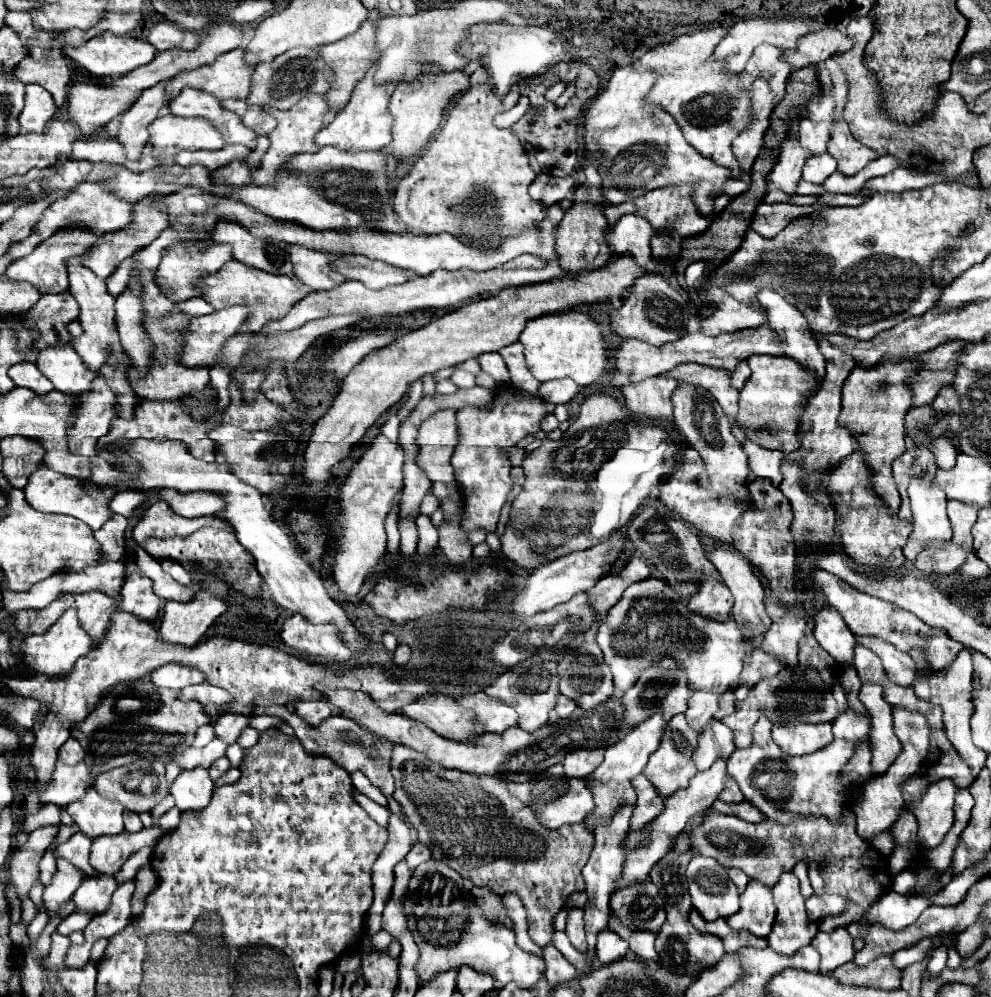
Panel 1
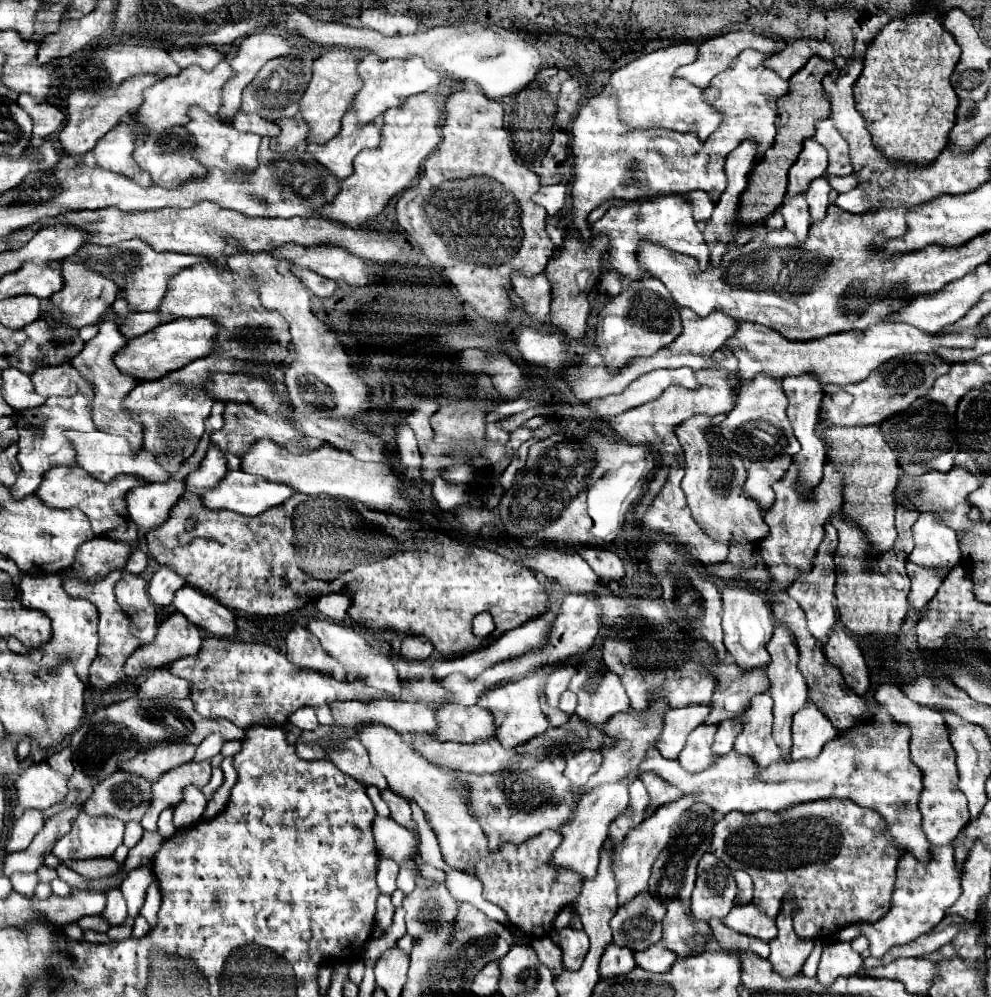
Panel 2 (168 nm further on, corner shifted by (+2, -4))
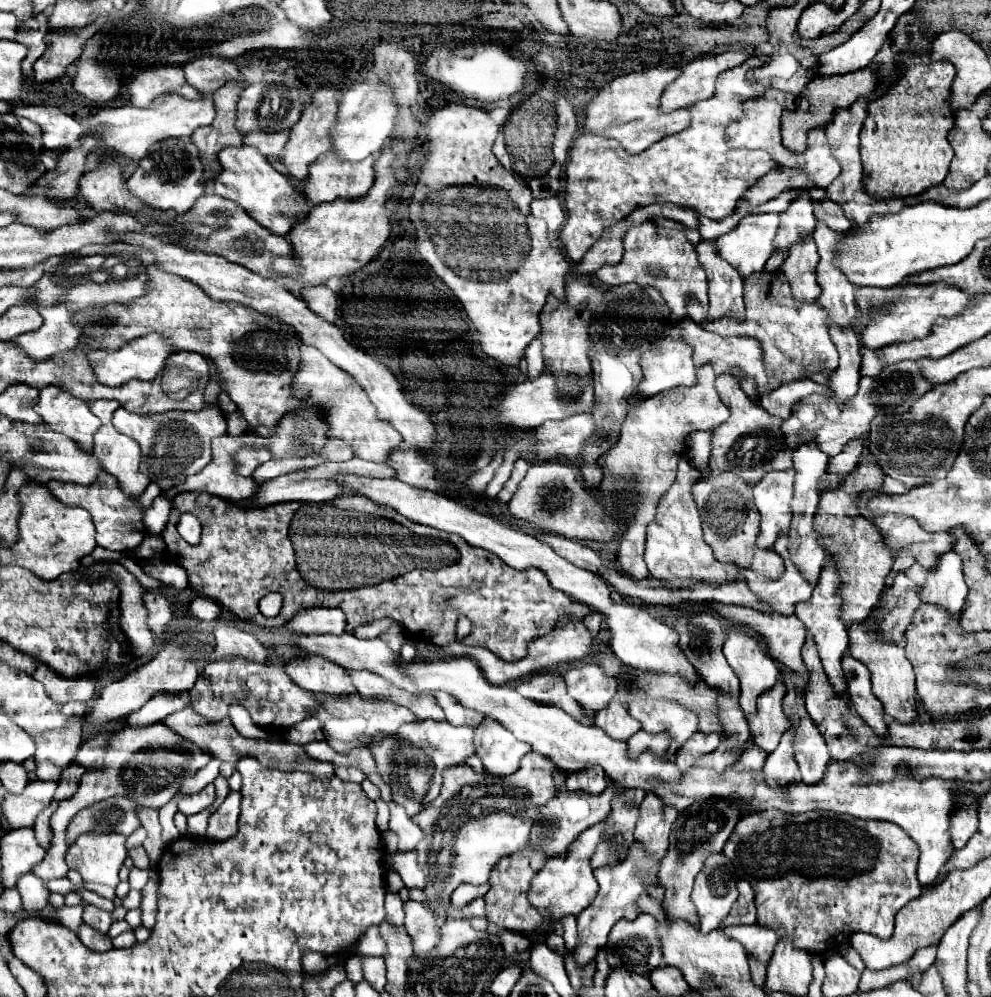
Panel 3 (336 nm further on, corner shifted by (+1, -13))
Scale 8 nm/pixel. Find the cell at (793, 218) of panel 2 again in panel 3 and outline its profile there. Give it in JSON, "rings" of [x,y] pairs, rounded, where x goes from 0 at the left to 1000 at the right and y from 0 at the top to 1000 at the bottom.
{"rings":[[[814,237],[810,245],[800,247],[792,265],[788,267],[790,275],[798,283],[798,293],[802,299],[810,303],[826,301],[826,285],[822,283],[822,267],[826,263],[826,255],[822,251],[822,243]]]}

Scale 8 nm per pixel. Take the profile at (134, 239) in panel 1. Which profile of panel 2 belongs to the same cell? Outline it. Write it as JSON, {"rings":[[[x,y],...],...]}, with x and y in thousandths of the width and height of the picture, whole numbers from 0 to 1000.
{"rings":[[[75,254],[69,258],[69,262],[63,262],[63,276],[65,276],[65,290],[54,294],[52,302],[65,312],[63,322],[71,324],[73,328],[81,330],[83,326],[95,326],[99,318],[105,314],[105,310],[117,300],[117,284],[111,282],[111,278],[85,268],[85,254]]]}

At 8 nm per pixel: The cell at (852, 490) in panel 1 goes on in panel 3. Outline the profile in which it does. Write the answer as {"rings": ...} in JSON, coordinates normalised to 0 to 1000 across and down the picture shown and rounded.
{"rings":[[[883,620],[859,628],[857,632],[857,654],[861,660],[871,664],[879,674],[881,684],[881,696],[891,704],[895,718],[899,718],[903,724],[921,724],[925,720],[925,694],[923,694],[923,674],[917,662],[913,660],[913,652],[903,646],[893,646],[887,642]]]}

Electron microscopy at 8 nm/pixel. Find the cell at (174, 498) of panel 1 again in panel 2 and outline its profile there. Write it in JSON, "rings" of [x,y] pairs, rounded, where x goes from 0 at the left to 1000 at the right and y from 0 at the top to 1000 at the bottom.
{"rings":[[[230,472],[228,478],[216,490],[210,490],[208,494],[204,494],[202,501],[204,501],[204,507],[208,511],[214,511],[214,513],[232,511],[232,513],[238,513],[244,517],[262,517],[268,511],[285,507],[295,496],[297,496],[297,492],[291,486],[279,486],[279,484],[272,484],[264,478],[254,478],[246,472]]]}

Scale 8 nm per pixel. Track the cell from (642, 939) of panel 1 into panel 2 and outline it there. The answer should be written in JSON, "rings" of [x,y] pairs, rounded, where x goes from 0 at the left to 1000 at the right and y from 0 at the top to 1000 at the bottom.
{"rings":[[[662,946],[662,948],[656,948],[650,954],[642,954],[640,962],[642,962],[642,968],[648,970],[648,972],[652,972],[652,974],[672,976],[672,974],[676,974],[678,966],[682,964],[682,956],[676,954],[676,952],[672,952],[666,946]]]}

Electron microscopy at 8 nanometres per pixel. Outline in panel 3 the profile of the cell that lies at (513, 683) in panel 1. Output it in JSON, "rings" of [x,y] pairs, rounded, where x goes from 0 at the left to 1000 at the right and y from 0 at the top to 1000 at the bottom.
{"rings":[[[514,736],[499,748],[479,748],[479,754],[493,776],[514,778],[524,772],[524,762],[536,754],[536,748],[524,744],[518,736]]]}

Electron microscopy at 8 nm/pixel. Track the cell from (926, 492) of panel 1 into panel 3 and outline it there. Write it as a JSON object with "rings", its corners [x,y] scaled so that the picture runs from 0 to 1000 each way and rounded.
{"rings":[[[964,554],[952,556],[943,572],[933,572],[931,568],[921,566],[913,576],[927,588],[929,604],[952,608],[958,616],[970,616],[976,588],[972,582],[970,560]]]}

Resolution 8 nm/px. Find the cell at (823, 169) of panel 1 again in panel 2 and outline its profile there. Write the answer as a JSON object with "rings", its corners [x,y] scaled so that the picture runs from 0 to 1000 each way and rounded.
{"rings":[[[834,176],[823,178],[821,182],[817,182],[817,188],[813,192],[813,202],[817,206],[817,218],[819,222],[829,220],[834,210],[836,210],[836,194],[838,194],[838,184],[834,180]]]}

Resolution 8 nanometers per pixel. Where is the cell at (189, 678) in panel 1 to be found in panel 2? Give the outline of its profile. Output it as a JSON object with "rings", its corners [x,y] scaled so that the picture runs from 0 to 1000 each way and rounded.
{"rings":[[[155,671],[141,685],[139,699],[188,701],[188,699],[192,699],[192,687],[190,687],[190,683],[184,683],[182,679],[174,677],[170,671]]]}

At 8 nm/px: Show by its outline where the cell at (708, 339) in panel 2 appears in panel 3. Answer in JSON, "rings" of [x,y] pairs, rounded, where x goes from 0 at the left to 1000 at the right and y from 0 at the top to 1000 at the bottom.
{"rings":[[[683,329],[661,347],[661,351],[653,351],[647,359],[649,367],[649,383],[645,383],[641,395],[655,395],[661,397],[669,391],[681,387],[699,387],[701,367],[697,359],[697,347],[693,347],[687,339]]]}

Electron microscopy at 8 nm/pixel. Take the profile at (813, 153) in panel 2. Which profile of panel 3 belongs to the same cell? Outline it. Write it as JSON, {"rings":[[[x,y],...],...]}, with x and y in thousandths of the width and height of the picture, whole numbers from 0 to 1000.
{"rings":[[[808,195],[802,199],[794,213],[786,215],[788,225],[782,237],[782,253],[794,253],[810,235],[818,237],[818,231],[822,231],[822,219],[820,219],[820,201],[816,195]]]}

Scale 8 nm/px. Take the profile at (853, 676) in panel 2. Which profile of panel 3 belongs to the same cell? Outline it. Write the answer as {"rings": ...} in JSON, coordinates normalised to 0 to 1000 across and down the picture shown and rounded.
{"rings":[[[857,656],[851,658],[851,672],[857,684],[857,700],[865,712],[865,716],[885,734],[885,738],[895,738],[895,724],[891,706],[879,694],[877,672]]]}

